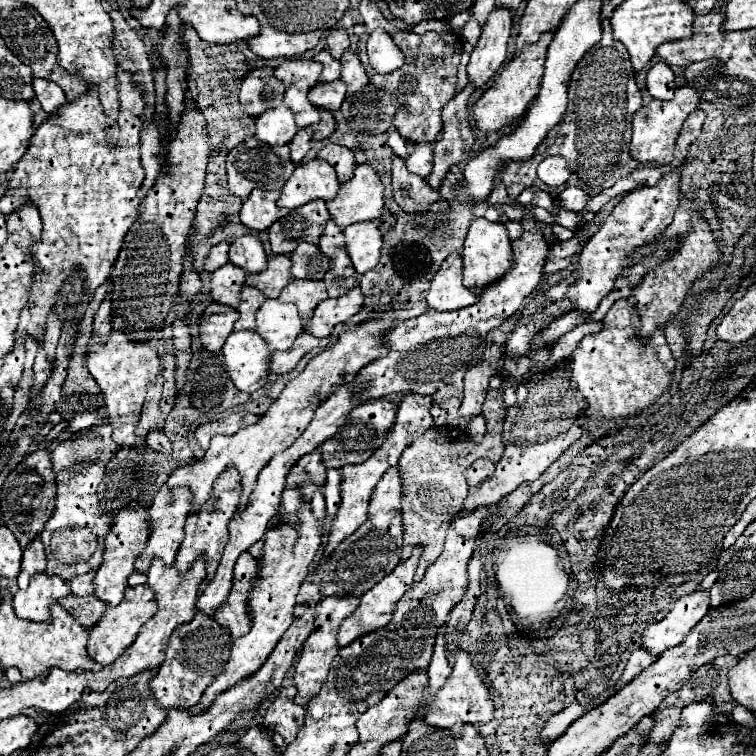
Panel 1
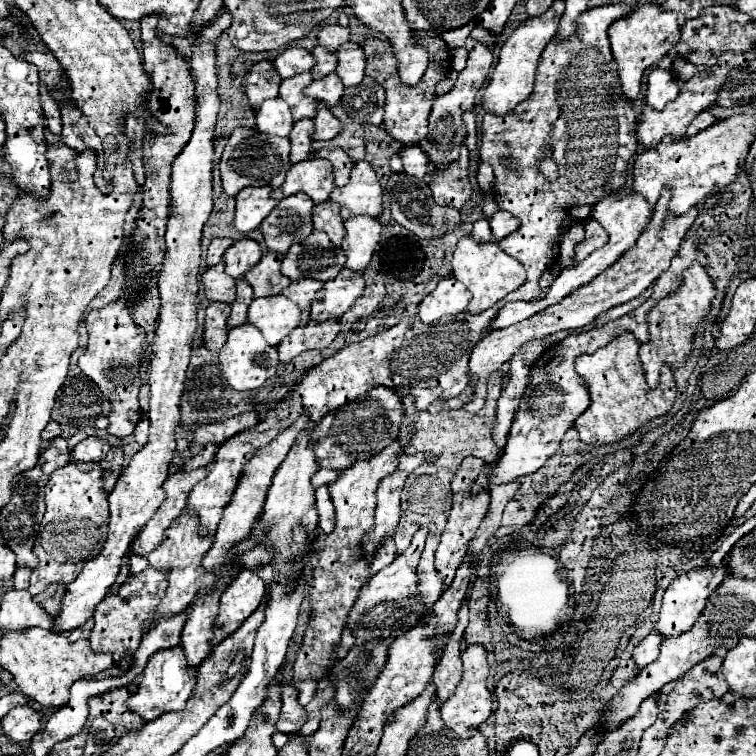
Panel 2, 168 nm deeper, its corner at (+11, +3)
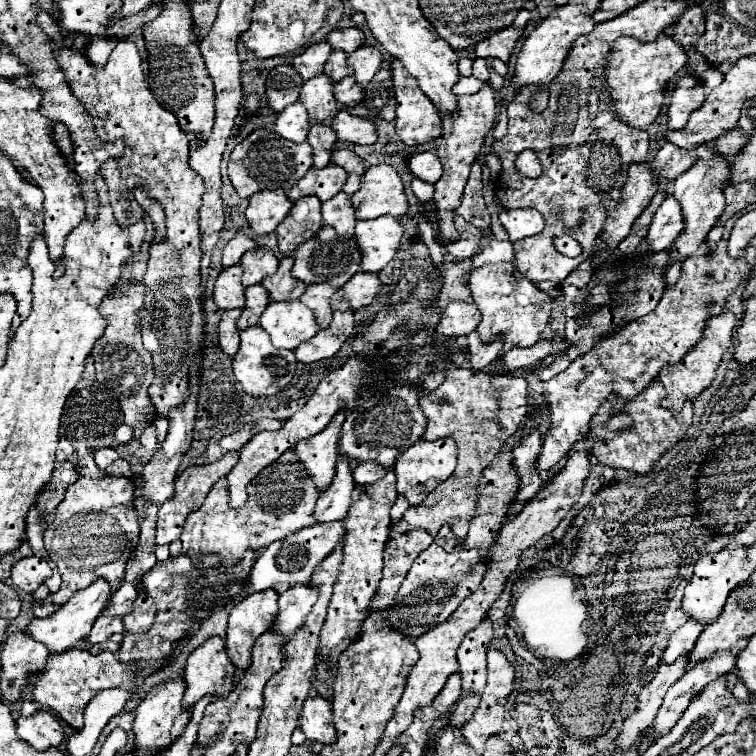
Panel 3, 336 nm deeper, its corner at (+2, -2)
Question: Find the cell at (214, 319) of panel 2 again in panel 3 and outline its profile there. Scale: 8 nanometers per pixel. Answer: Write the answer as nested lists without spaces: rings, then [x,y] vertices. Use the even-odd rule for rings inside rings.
[[[224,310],[218,324],[218,346],[226,356],[234,356],[240,346],[238,328],[236,328],[238,316],[240,316],[240,310]]]

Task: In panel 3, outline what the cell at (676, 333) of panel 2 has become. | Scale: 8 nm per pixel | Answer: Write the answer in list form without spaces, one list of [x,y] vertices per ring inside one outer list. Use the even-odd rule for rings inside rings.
[[[722,308],[722,314],[710,316],[710,322],[706,324],[702,342],[698,342],[698,346],[694,346],[694,350],[690,350],[690,354],[686,354],[686,358],[682,358],[682,362],[676,362],[674,366],[666,366],[666,370],[662,370],[662,374],[658,374],[660,382],[666,388],[666,398],[662,400],[664,408],[678,412],[682,408],[684,400],[696,398],[704,388],[710,386],[710,382],[716,376],[716,368],[720,364],[722,354],[732,344],[734,326],[736,326],[736,316],[728,308]]]

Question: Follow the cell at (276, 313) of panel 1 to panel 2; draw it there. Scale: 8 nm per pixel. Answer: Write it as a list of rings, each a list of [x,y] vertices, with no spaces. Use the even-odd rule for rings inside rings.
[[[283,295],[253,299],[249,307],[249,323],[255,325],[269,345],[279,345],[301,323],[301,311]]]

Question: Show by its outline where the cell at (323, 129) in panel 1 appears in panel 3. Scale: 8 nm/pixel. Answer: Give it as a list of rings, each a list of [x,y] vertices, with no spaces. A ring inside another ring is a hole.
[[[340,110],[336,114],[332,122],[332,130],[336,132],[340,142],[352,142],[352,144],[374,144],[378,136],[372,120],[352,116],[346,110]]]

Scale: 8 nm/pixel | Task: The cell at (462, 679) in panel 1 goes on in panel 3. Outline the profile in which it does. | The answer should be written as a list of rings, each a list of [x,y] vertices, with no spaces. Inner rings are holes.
[[[494,648],[488,650],[488,682],[486,688],[482,692],[482,700],[478,704],[478,708],[474,710],[472,718],[468,722],[464,722],[464,726],[460,728],[464,738],[468,740],[470,746],[476,748],[477,754],[482,755],[485,751],[486,738],[494,736],[500,732],[500,726],[504,722],[504,706],[506,706],[506,698],[512,692],[512,682],[514,682],[514,666],[510,666],[510,662],[506,660],[506,656]]]

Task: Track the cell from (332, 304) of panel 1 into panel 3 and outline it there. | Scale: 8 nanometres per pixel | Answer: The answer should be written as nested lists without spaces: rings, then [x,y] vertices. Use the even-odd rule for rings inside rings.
[[[358,272],[354,274],[354,278],[350,278],[350,282],[346,282],[346,286],[338,288],[332,298],[332,310],[358,310],[362,306],[368,306],[374,296],[380,290],[380,280],[376,274],[366,274],[366,272]]]

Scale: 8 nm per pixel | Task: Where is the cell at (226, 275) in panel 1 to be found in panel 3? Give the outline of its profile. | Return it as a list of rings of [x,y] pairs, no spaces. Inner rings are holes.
[[[238,264],[224,268],[218,274],[214,286],[214,302],[220,310],[244,306],[244,286],[240,282],[240,276],[242,276],[242,268]]]

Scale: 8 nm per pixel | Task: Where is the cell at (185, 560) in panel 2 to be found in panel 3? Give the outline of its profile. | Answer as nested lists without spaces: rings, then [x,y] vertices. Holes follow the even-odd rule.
[[[286,450],[276,462],[272,462],[270,466],[266,466],[258,478],[252,480],[252,484],[248,486],[248,502],[238,508],[238,510],[232,510],[228,506],[228,490],[226,490],[226,478],[218,480],[212,490],[208,492],[204,504],[190,514],[190,518],[186,518],[184,522],[184,530],[180,534],[180,538],[176,542],[170,544],[170,558],[178,556],[178,554],[186,554],[192,558],[192,562],[200,562],[204,556],[218,556],[222,560],[226,558],[232,558],[232,560],[242,560],[242,556],[252,550],[252,552],[262,552],[270,542],[276,542],[276,540],[282,540],[302,528],[308,528],[314,524],[314,518],[312,518],[312,512],[314,512],[314,504],[318,500],[318,490],[314,486],[314,482],[310,482],[306,470],[302,468],[302,464],[296,462],[296,454],[294,450]]]

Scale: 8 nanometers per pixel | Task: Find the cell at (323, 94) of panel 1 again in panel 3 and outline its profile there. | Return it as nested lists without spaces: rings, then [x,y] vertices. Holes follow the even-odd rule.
[[[346,76],[334,84],[334,98],[342,106],[356,106],[362,100],[362,88],[354,82],[352,76]]]

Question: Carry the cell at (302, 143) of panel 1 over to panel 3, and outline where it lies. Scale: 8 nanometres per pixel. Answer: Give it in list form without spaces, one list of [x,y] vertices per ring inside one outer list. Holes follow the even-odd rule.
[[[312,124],[306,140],[314,150],[314,166],[324,168],[330,162],[330,154],[336,142],[336,132],[328,124]]]

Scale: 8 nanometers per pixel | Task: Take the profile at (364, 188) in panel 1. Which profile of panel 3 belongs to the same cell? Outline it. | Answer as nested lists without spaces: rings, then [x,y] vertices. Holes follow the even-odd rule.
[[[388,164],[370,166],[362,176],[362,186],[352,194],[358,220],[372,220],[382,214],[400,218],[408,210],[404,184]]]

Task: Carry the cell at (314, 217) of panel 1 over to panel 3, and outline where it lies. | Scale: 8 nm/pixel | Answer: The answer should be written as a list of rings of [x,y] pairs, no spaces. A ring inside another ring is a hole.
[[[306,196],[294,202],[290,214],[282,224],[278,224],[278,248],[284,256],[292,256],[294,250],[314,238],[322,228],[322,214],[320,214],[320,200],[316,196]]]

